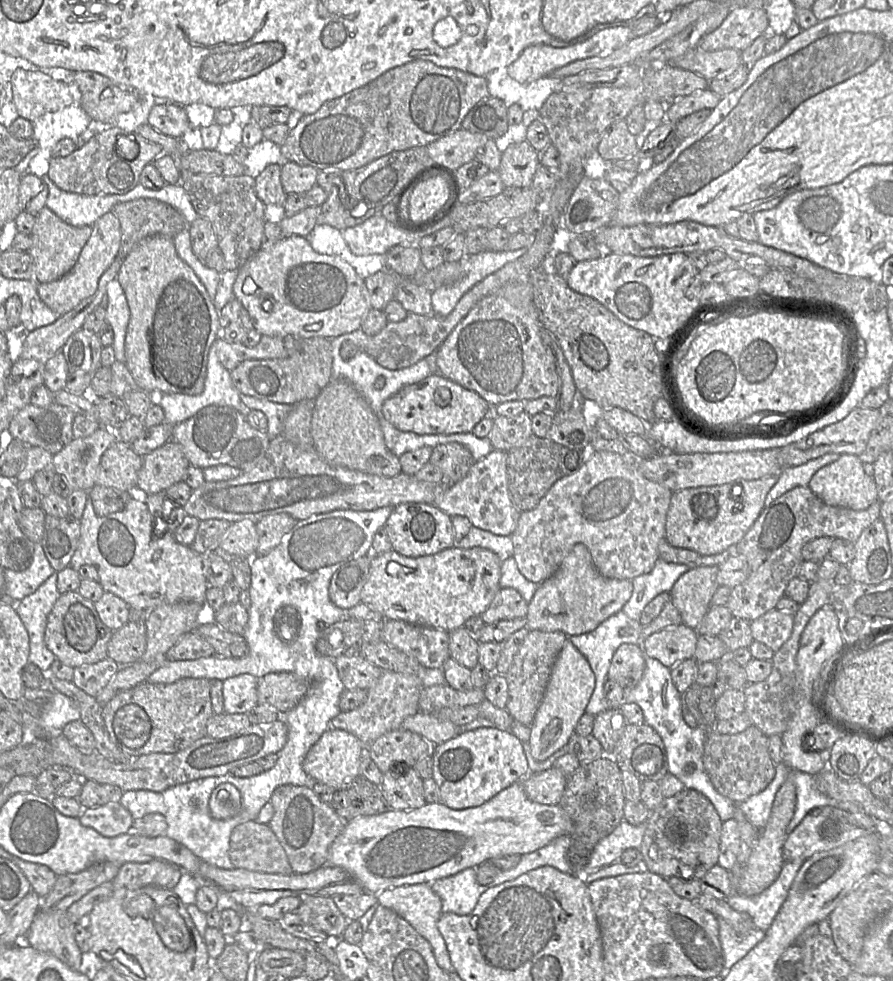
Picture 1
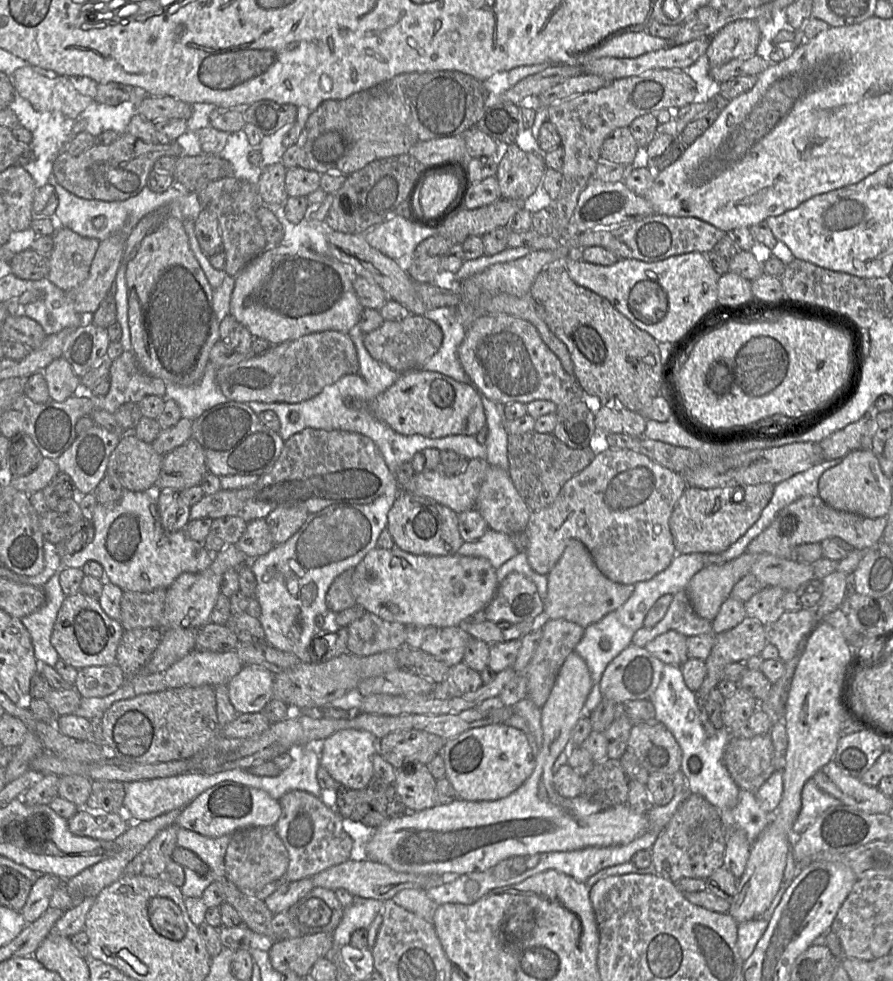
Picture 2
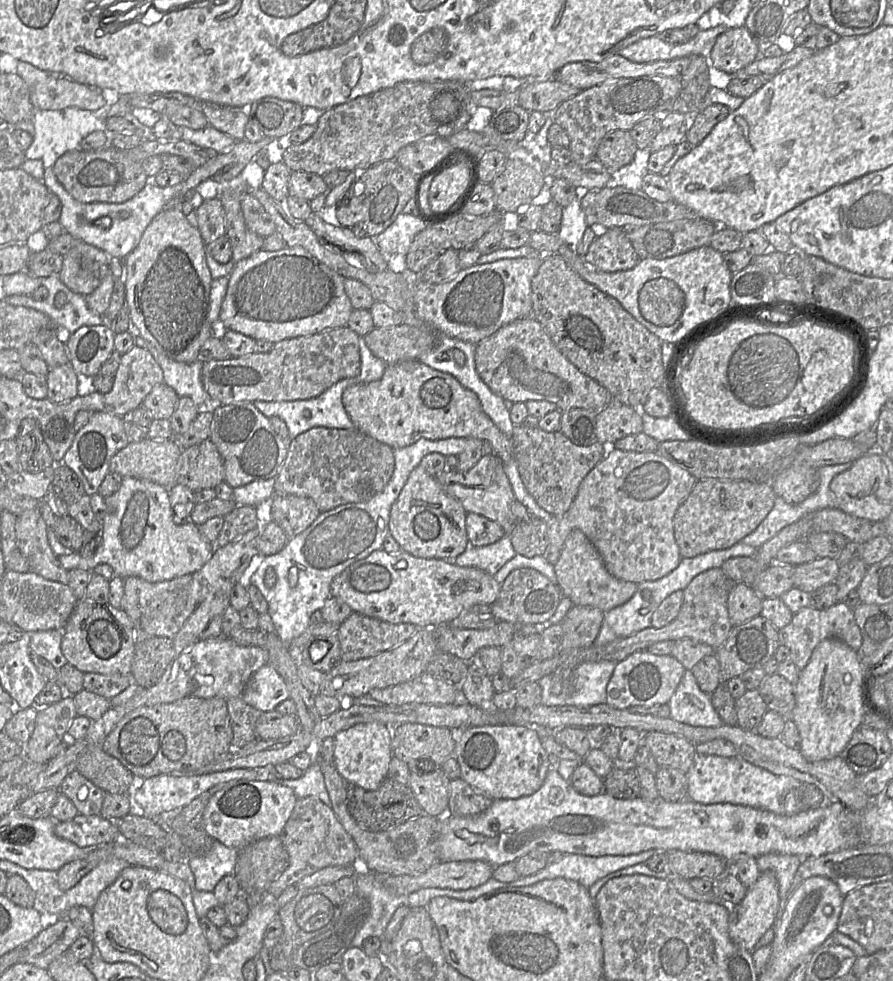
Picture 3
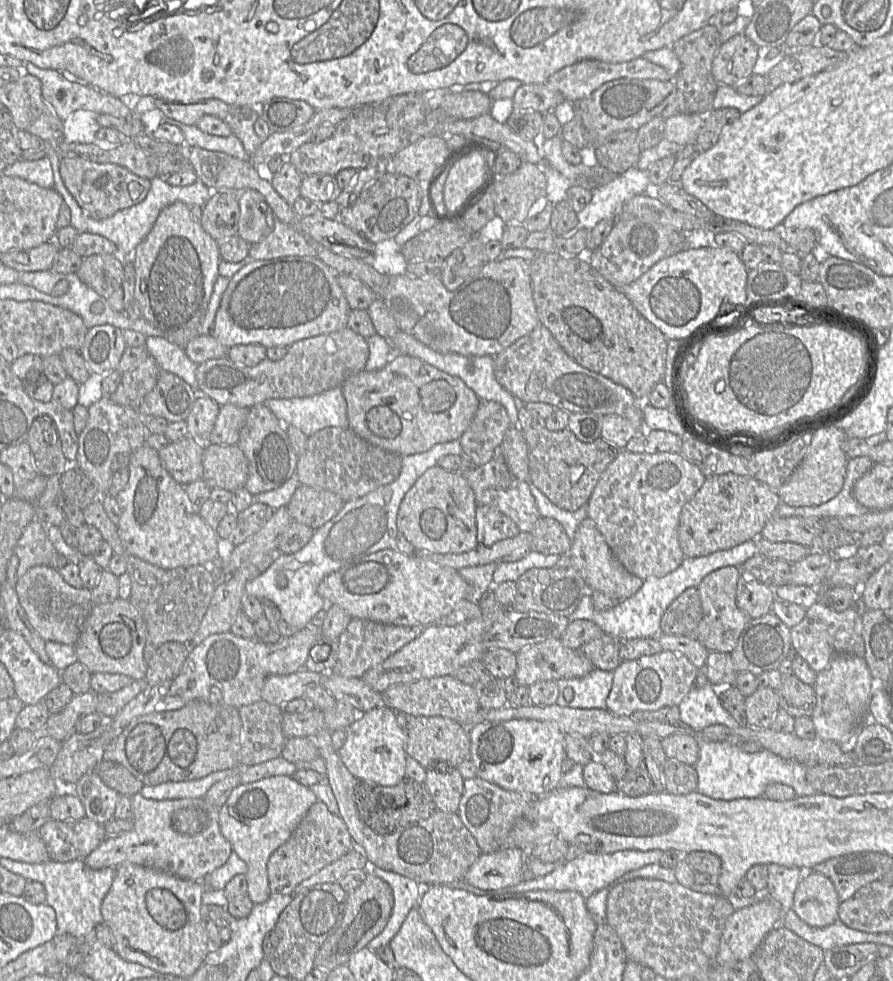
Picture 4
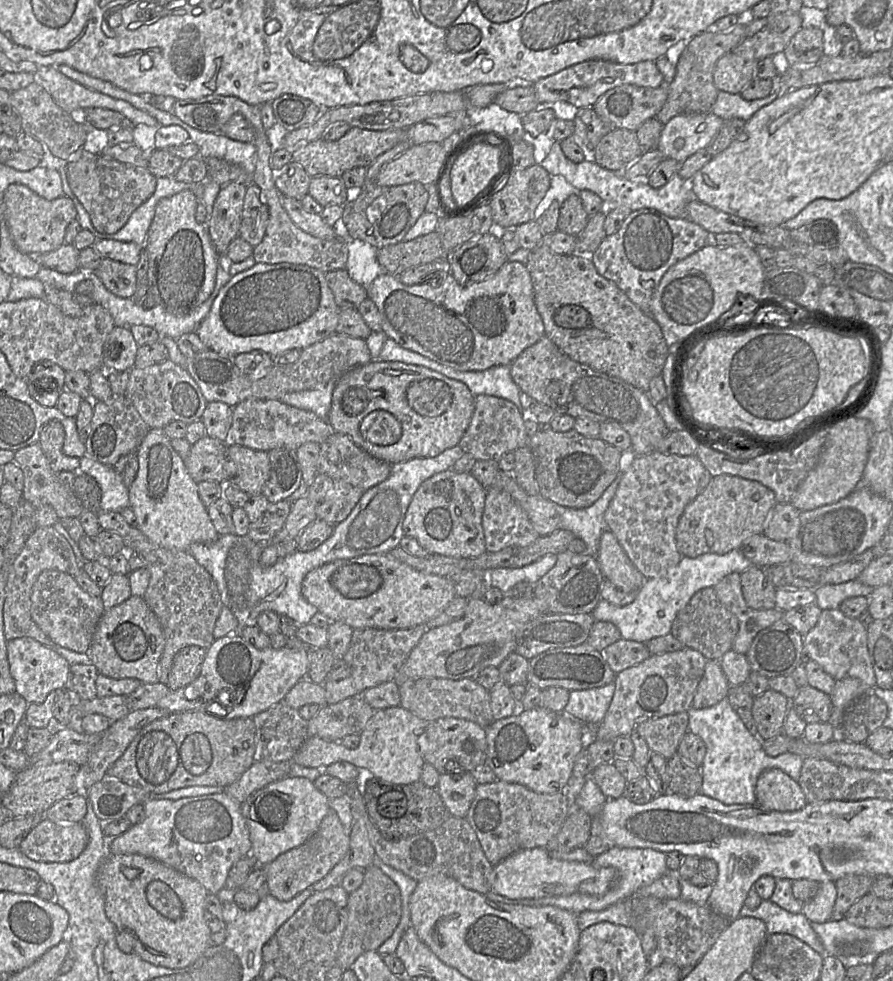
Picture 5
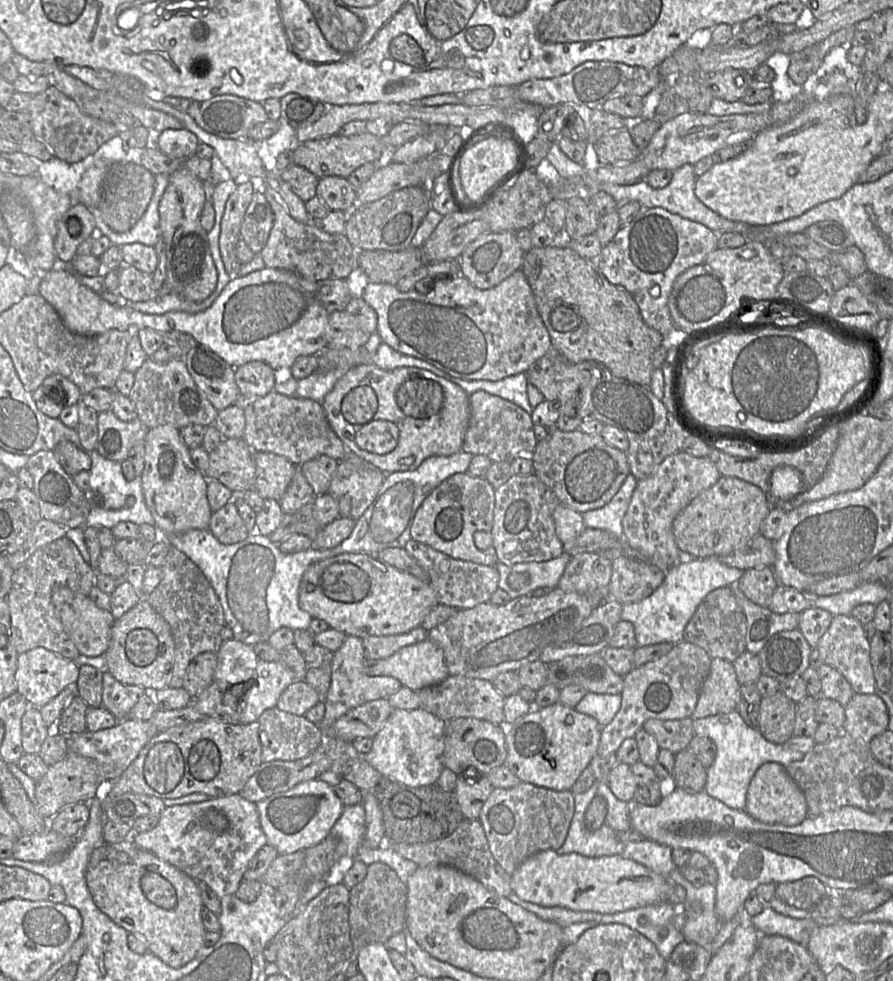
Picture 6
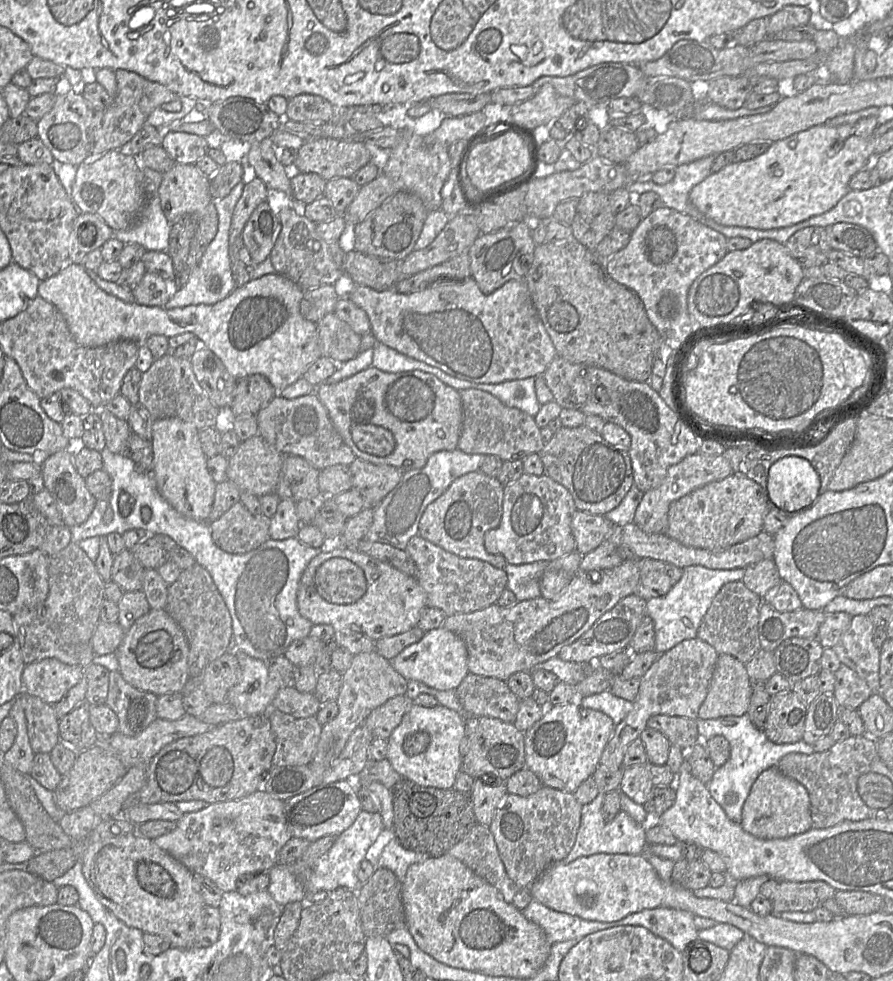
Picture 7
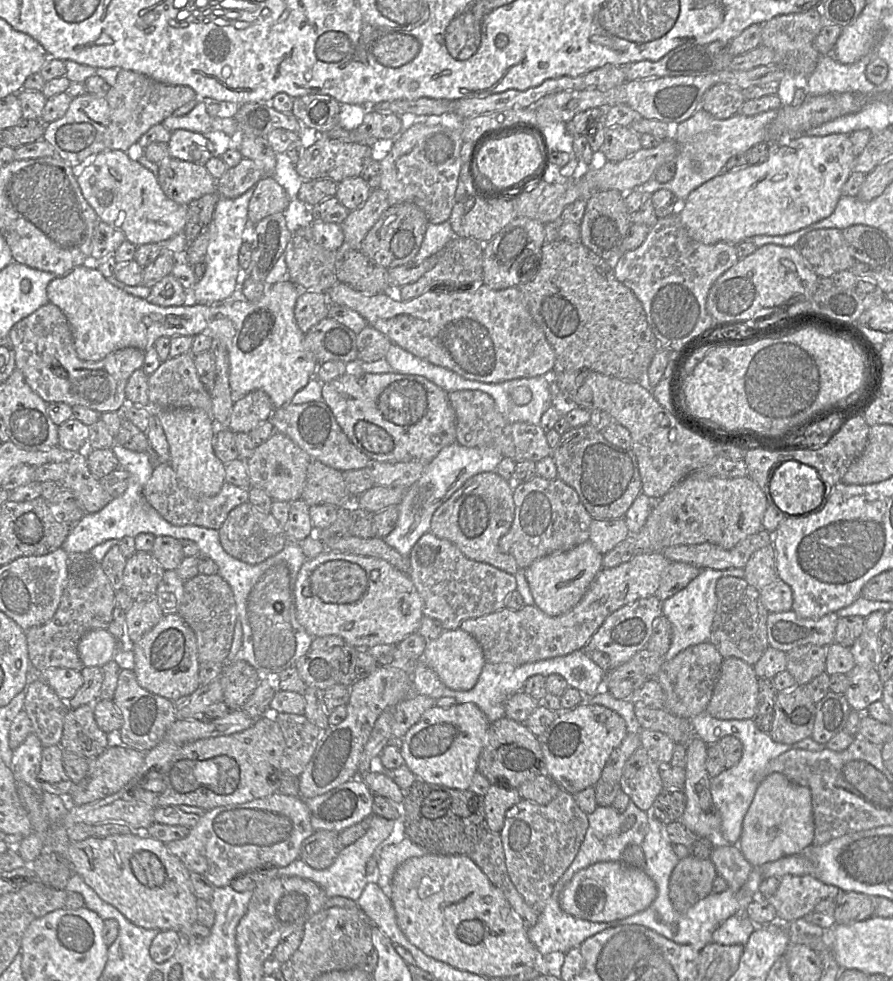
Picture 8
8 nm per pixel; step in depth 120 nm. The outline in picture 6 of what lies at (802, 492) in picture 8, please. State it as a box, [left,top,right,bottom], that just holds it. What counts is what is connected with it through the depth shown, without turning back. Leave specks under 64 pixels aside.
[770,466,803,507]

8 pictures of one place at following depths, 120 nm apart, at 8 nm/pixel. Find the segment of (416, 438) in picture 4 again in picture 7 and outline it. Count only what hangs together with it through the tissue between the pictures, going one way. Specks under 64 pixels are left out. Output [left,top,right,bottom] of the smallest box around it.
[315,366,463,472]

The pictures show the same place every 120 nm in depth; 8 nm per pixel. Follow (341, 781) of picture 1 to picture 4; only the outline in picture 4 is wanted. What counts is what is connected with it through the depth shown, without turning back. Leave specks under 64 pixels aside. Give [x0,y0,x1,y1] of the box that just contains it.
[338,707,407,787]

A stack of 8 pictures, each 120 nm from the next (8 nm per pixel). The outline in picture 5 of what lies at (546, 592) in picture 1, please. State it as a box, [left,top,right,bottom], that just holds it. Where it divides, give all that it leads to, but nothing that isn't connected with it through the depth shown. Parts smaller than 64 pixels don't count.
[596,531,646,592]

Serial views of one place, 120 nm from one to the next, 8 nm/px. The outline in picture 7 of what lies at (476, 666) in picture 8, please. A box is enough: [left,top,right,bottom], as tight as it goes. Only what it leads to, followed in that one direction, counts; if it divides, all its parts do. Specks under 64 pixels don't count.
[389,627,469,691]

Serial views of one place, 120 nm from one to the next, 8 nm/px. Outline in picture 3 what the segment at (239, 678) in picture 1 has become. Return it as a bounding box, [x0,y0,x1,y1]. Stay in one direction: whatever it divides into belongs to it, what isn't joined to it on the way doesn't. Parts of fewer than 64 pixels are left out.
[241,664,290,712]

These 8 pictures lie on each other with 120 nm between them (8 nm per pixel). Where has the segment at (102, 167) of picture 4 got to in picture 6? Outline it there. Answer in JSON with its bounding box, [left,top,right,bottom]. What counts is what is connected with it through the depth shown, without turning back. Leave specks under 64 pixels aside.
[98,161,155,232]

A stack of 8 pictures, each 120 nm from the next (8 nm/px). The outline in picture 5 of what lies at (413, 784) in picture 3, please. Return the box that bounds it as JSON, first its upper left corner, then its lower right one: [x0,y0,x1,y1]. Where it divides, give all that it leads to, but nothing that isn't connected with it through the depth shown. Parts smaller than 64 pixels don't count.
[436,772,477,817]

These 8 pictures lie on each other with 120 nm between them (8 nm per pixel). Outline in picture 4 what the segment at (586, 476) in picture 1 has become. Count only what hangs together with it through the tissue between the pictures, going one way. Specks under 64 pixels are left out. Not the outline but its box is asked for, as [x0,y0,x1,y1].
[587,450,706,580]

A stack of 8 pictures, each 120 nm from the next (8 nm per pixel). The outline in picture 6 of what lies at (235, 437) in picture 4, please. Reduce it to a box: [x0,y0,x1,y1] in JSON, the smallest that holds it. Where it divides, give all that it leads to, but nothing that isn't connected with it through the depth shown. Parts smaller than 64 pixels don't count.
[242,390,349,466]

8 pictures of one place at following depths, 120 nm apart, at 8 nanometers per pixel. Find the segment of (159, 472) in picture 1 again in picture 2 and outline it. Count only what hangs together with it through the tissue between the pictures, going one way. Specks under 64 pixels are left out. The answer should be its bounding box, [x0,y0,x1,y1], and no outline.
[155,437,207,491]

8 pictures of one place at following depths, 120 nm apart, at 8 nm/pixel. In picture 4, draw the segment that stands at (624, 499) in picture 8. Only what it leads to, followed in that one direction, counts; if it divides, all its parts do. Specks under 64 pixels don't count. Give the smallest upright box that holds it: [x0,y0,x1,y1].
[523,428,620,511]

